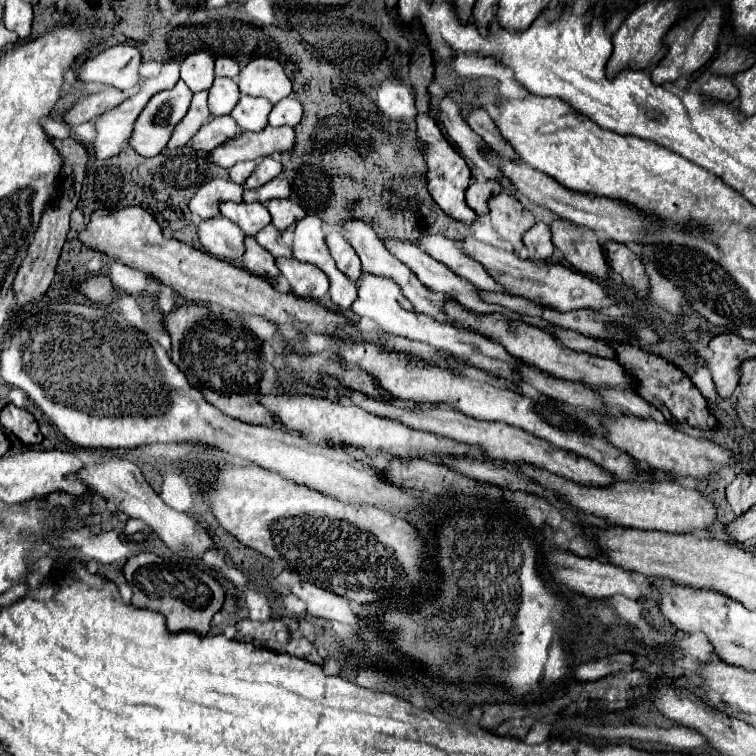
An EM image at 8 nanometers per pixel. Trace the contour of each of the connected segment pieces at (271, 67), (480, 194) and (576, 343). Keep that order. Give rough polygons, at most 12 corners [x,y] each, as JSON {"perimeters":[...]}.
{"perimeters":[[[258,56],[240,70],[242,94],[276,104],[292,82],[275,58]],[[476,180],[466,202],[476,214],[488,214],[488,200],[502,186],[496,180]],[[552,328],[550,334],[566,348],[602,358],[614,350],[592,336]]]}

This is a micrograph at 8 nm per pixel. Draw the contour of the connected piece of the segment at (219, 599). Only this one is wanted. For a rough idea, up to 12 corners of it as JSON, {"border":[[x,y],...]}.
{"border":[[136,554],[132,604],[208,634],[224,588],[198,566]]}

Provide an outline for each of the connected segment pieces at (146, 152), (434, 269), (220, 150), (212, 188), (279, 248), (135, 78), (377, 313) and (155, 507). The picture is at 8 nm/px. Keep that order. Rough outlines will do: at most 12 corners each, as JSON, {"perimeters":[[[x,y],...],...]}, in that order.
{"perimeters":[[[182,80],[154,94],[136,118],[128,144],[158,156],[188,112]],[[392,238],[384,246],[432,292],[450,294],[474,312],[506,312],[480,300],[478,288]],[[294,128],[238,132],[210,152],[214,164],[260,160],[294,146]],[[212,178],[188,202],[194,216],[220,214],[220,202],[242,202],[244,188]],[[272,224],[264,226],[254,238],[274,258],[290,258],[284,244]],[[130,44],[92,54],[76,78],[132,90],[140,50]],[[362,272],[352,310],[384,334],[426,342],[520,382],[500,344],[416,312],[390,278]],[[128,460],[90,464],[80,478],[114,510],[144,520],[182,560],[216,544],[172,510]]]}

